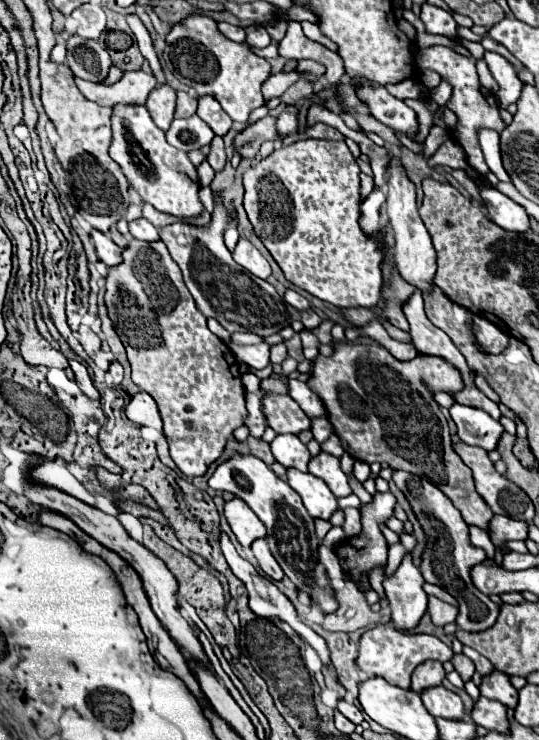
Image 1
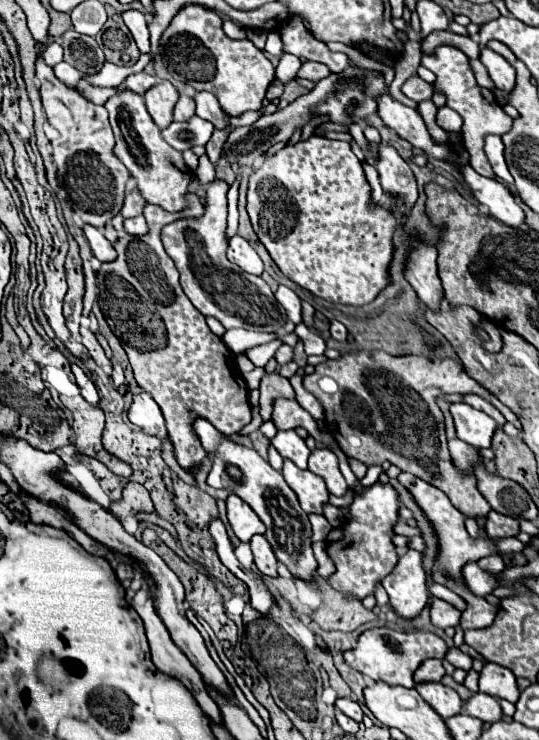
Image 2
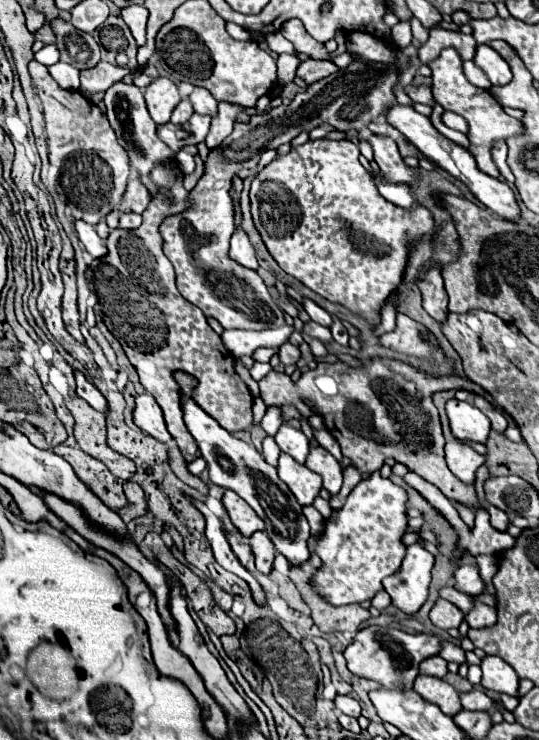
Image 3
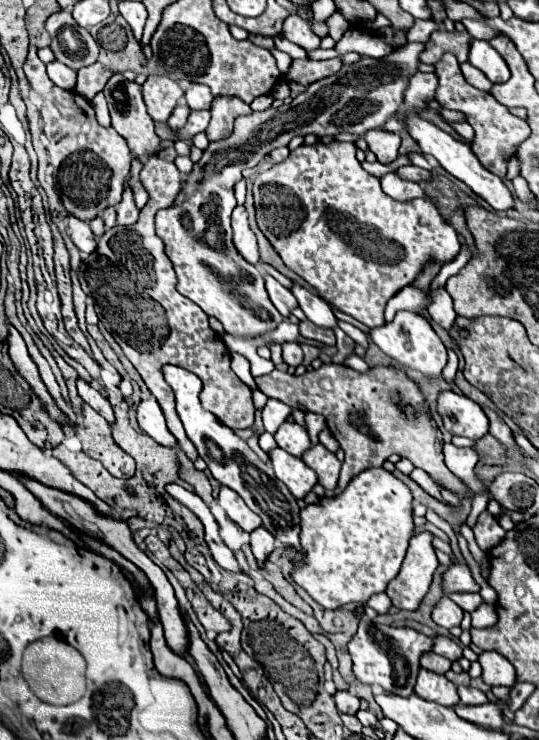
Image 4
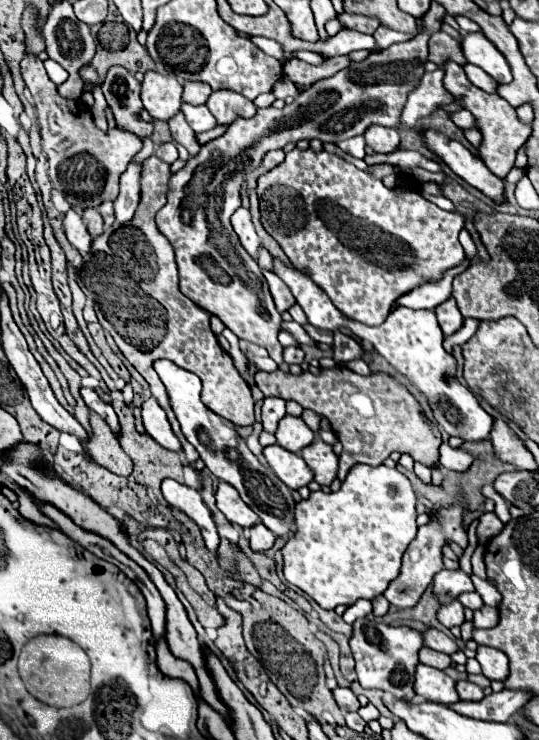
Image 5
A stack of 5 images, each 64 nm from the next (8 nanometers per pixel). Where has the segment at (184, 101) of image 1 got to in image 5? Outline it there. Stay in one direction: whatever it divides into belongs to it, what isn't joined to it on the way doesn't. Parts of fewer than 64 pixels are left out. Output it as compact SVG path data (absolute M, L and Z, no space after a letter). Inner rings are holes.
M182 110L176 116L172 116L172 120L168 120L168 124L170 124L170 132L172 132L174 142L186 146L188 152L190 152L190 156L196 156L200 152L200 146L196 142L196 136L194 136L192 128L188 126L188 122L182 116Z

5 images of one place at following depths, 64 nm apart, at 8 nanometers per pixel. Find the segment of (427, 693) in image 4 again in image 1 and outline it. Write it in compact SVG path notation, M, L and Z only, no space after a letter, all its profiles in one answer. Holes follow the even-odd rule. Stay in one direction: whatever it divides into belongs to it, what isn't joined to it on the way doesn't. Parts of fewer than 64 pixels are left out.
M444 686L428 688L420 694L422 704L434 718L446 718L446 720L464 720L464 704L458 694L446 690Z

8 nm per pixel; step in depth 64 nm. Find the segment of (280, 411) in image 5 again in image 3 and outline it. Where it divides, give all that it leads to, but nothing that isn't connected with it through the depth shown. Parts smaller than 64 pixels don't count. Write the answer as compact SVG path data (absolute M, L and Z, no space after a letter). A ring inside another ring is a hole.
M270 406L268 410L266 410L266 414L264 414L264 420L262 420L262 428L264 428L264 432L268 434L268 436L274 436L276 432L278 432L278 428L282 426L282 420L278 420L278 416L280 416L280 410L278 410L278 406Z

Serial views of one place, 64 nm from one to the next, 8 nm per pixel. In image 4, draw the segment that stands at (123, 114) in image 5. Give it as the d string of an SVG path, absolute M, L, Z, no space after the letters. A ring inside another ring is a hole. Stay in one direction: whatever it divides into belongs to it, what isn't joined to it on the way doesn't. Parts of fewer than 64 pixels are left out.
M114 74L104 88L104 96L110 108L112 128L126 140L132 156L138 158L142 164L150 156L156 156L162 150L162 146L160 146L160 138L154 132L154 120L148 116L144 100L142 100L142 86L136 82L128 82L122 74Z

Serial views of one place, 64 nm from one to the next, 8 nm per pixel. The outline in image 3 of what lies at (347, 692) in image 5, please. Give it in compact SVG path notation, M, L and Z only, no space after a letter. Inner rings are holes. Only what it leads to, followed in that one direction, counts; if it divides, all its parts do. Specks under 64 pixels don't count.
M336 696L334 704L336 704L336 708L340 708L344 714L348 714L352 718L360 716L360 704L352 696Z

